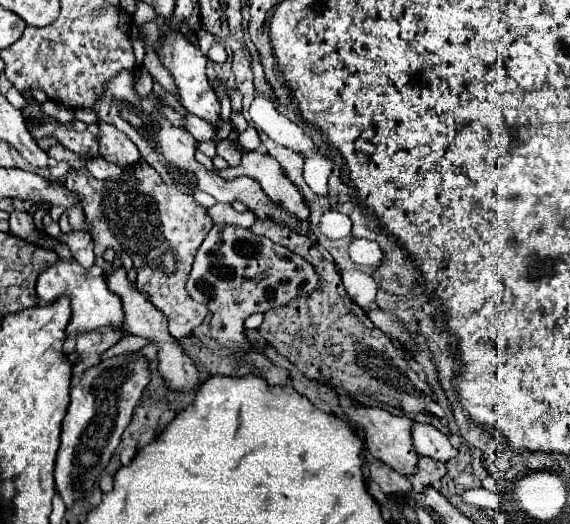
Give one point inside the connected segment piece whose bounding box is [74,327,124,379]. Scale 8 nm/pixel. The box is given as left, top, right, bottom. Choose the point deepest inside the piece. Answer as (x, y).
(90, 347)

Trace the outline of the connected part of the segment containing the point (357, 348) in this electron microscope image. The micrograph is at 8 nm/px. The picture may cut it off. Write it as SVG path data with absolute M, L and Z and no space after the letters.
M258 219L252 225L252 233L266 235L278 245L286 245L286 249L296 251L306 261L310 261L310 265L314 265L320 275L320 285L312 293L312 305L306 301L296 301L264 313L264 321L258 331L268 341L268 345L288 357L308 379L316 379L346 393L378 397L378 401L400 407L406 413L428 415L430 411L426 411L426 405L434 401L432 389L410 367L406 361L406 351L396 349L392 341L374 327L364 309L350 301L336 265L322 257L320 247L310 241L310 237L306 239L304 235L296 235L288 231L288 227L270 221Z

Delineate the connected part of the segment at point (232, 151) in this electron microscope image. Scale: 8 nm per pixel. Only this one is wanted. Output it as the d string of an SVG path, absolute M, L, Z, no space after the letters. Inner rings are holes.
M228 139L222 140L218 142L216 149L217 155L220 155L222 159L226 159L230 167L236 167L240 163L242 153L236 149L236 143L230 143Z

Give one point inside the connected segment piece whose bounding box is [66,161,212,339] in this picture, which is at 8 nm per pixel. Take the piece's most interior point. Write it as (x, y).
(161, 229)

